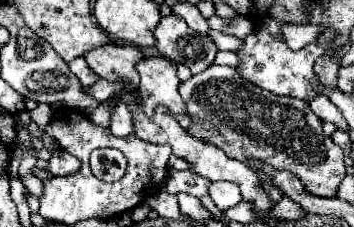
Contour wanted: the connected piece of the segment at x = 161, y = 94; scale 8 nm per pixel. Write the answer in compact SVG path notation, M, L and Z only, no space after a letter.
M164 57L142 59L136 65L140 73L140 97L144 101L144 111L154 113L158 105L166 105L172 113L186 115L186 105L178 93L180 79L176 75L176 65Z

